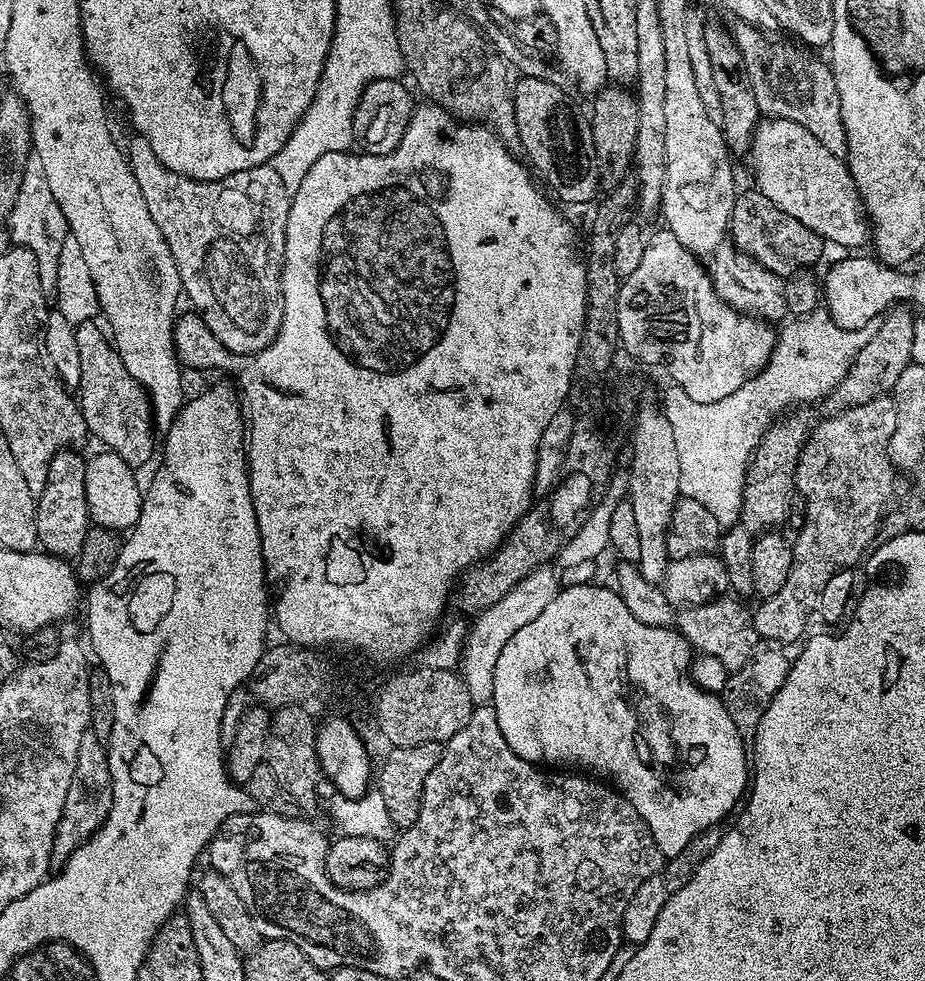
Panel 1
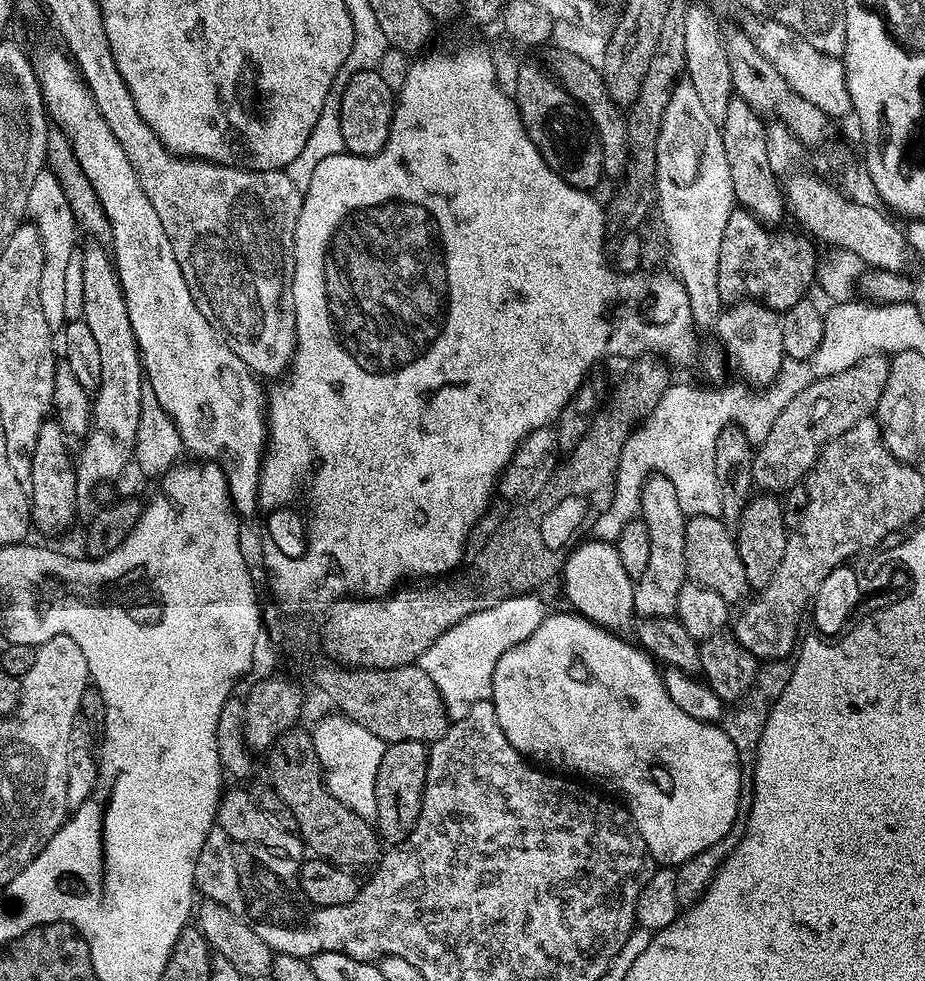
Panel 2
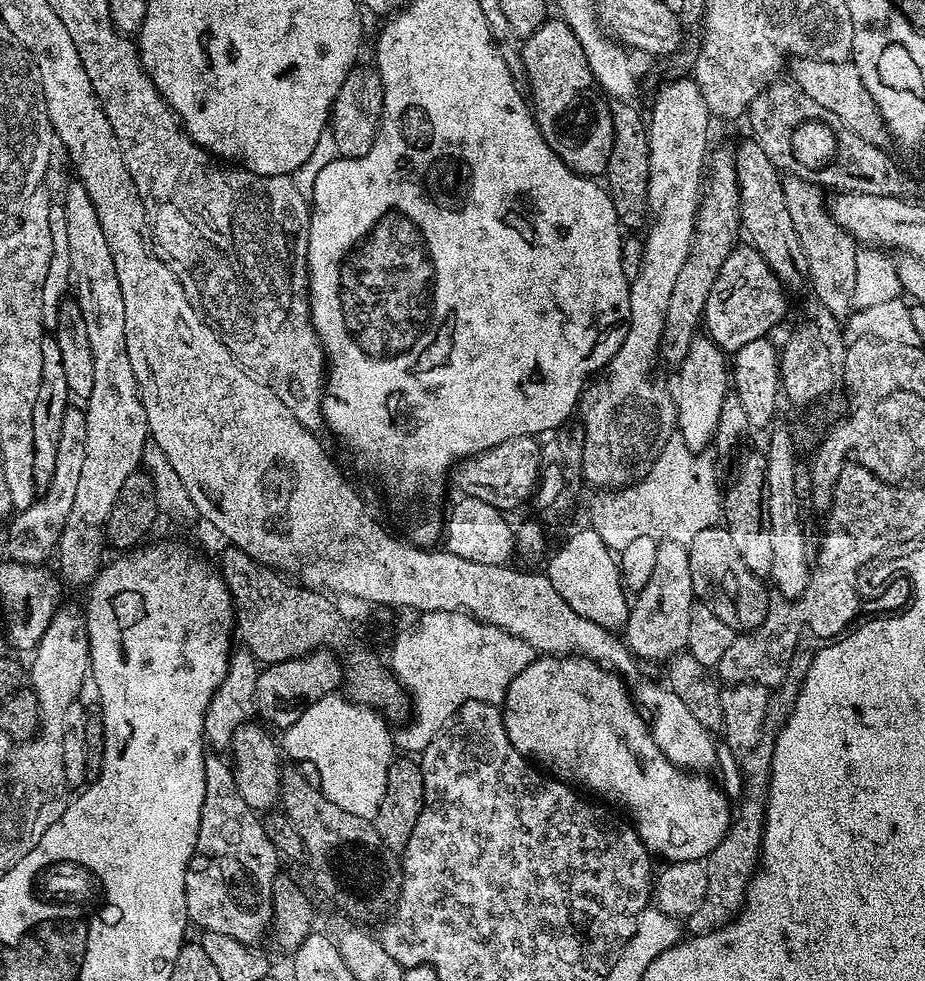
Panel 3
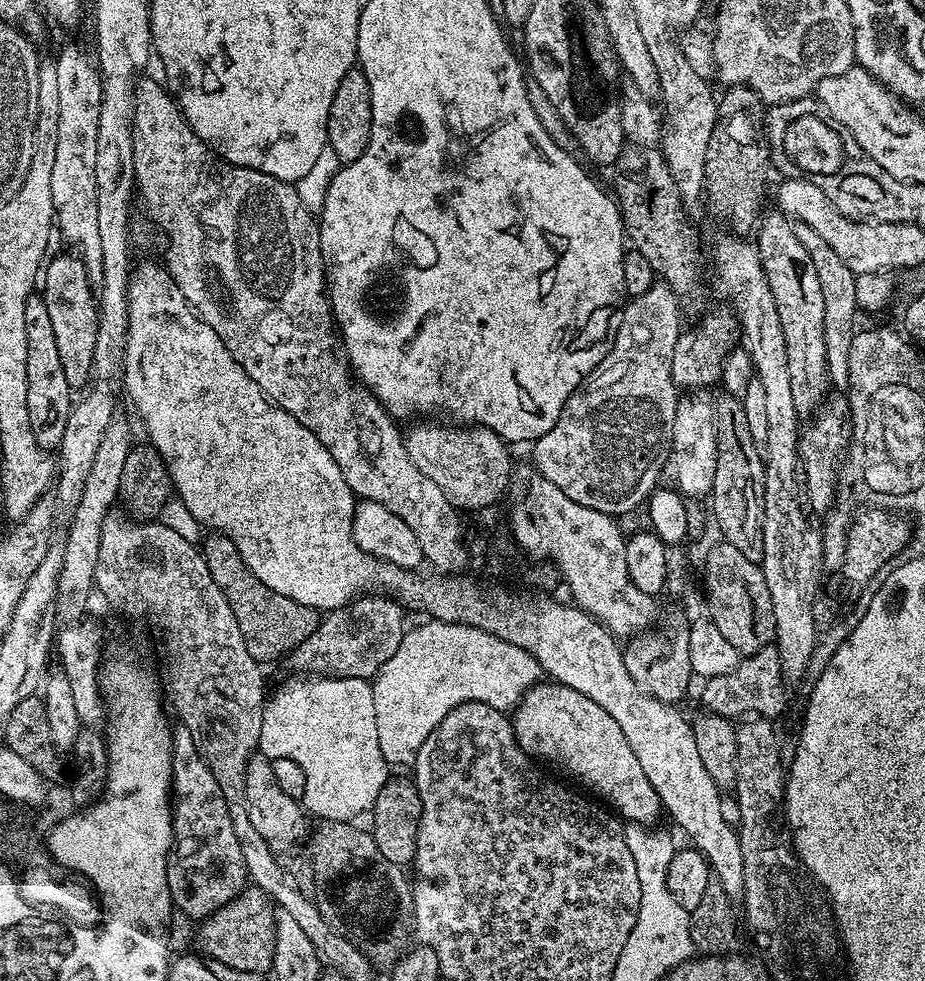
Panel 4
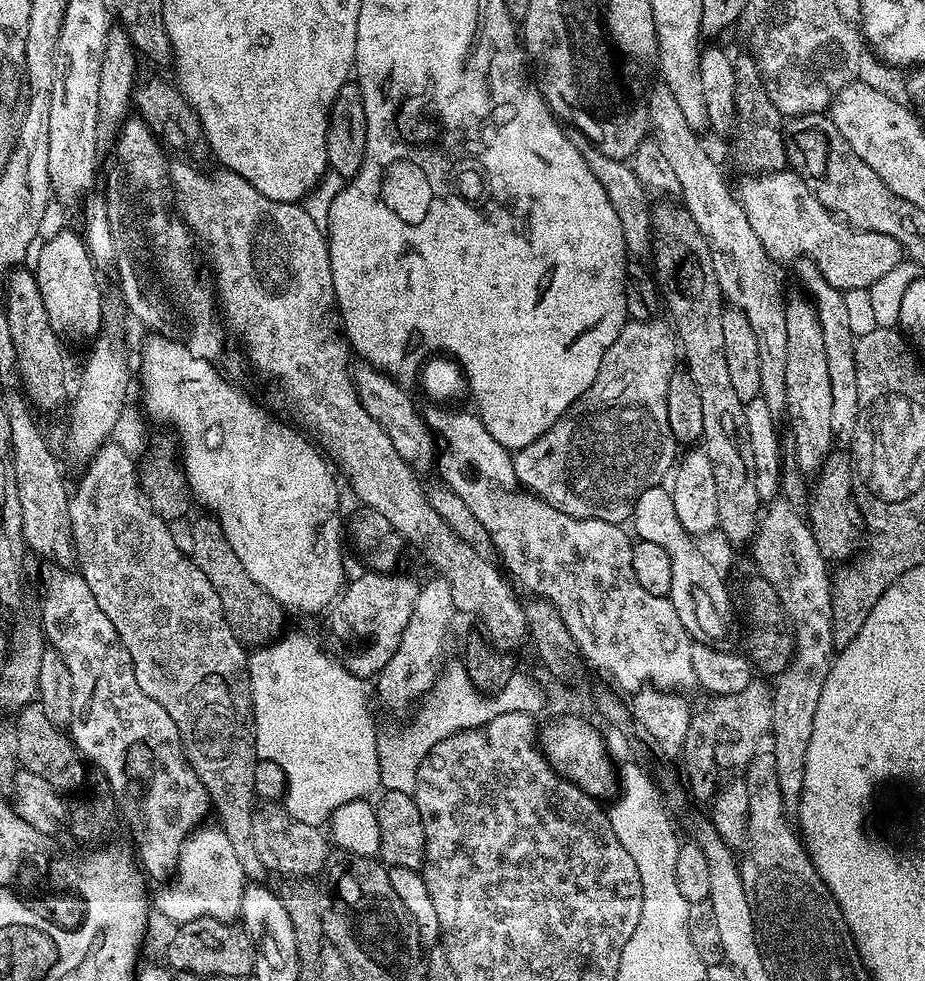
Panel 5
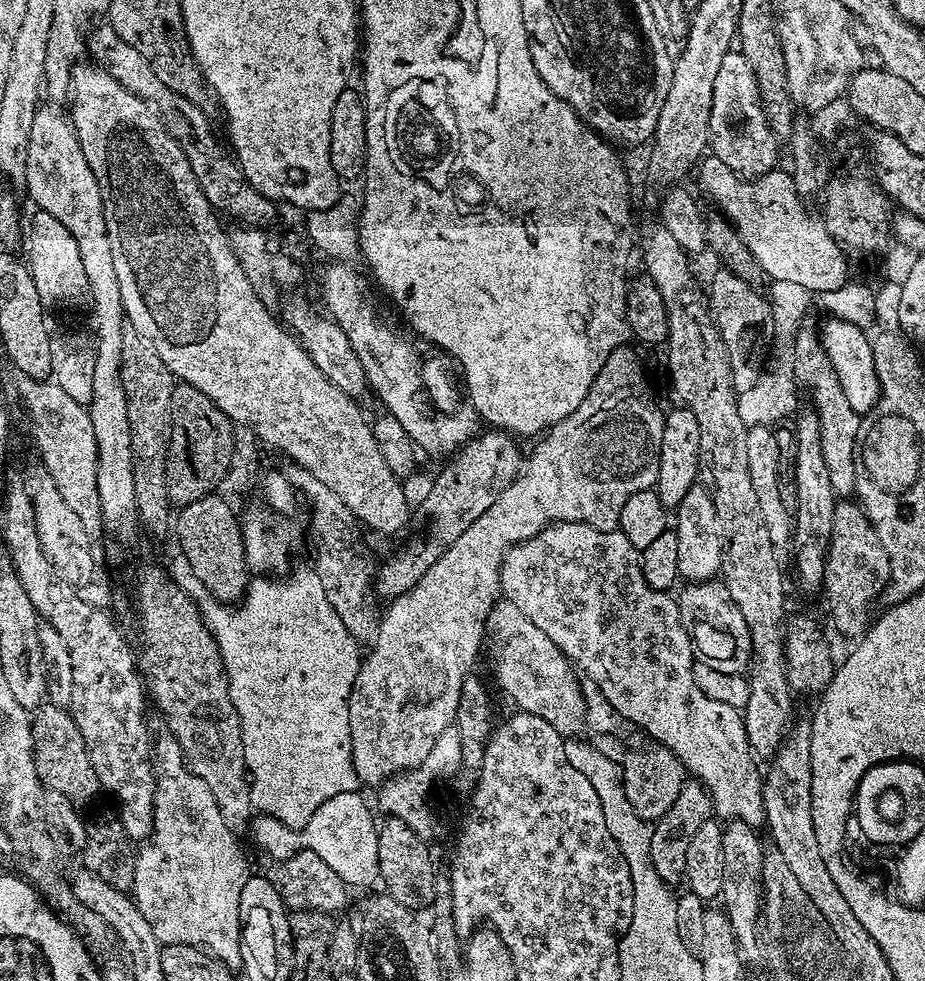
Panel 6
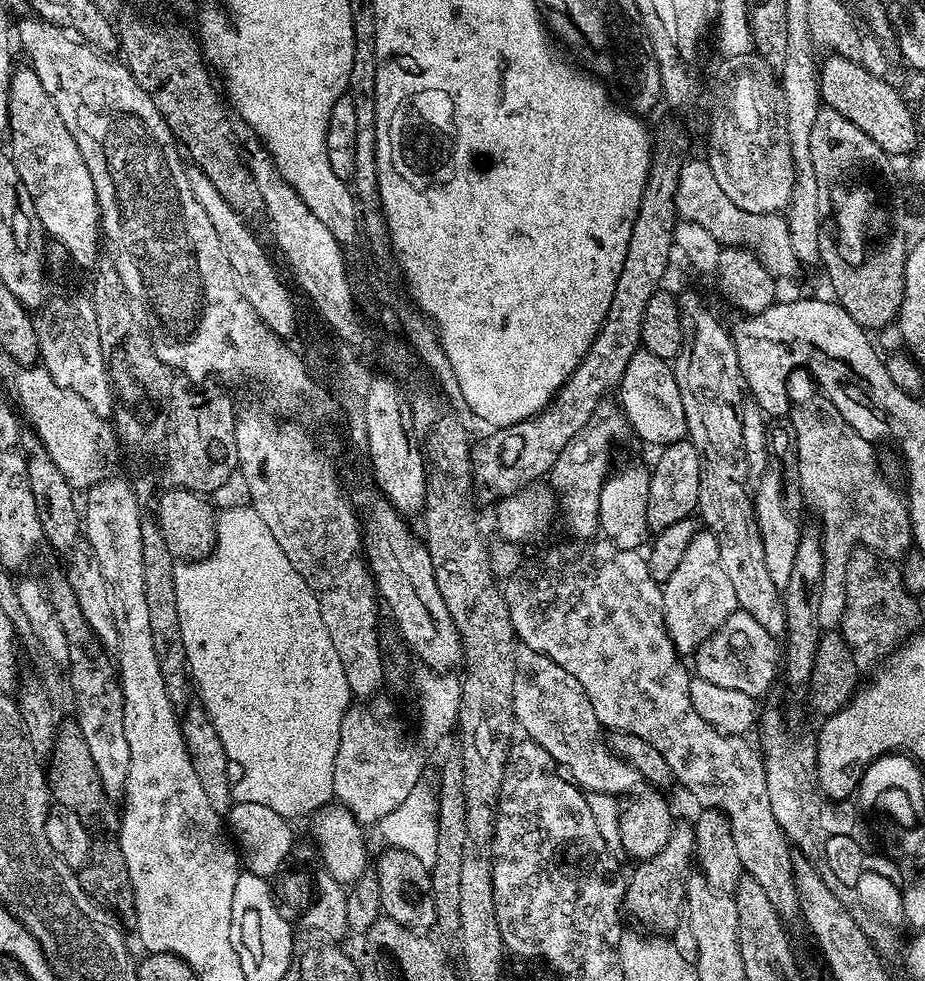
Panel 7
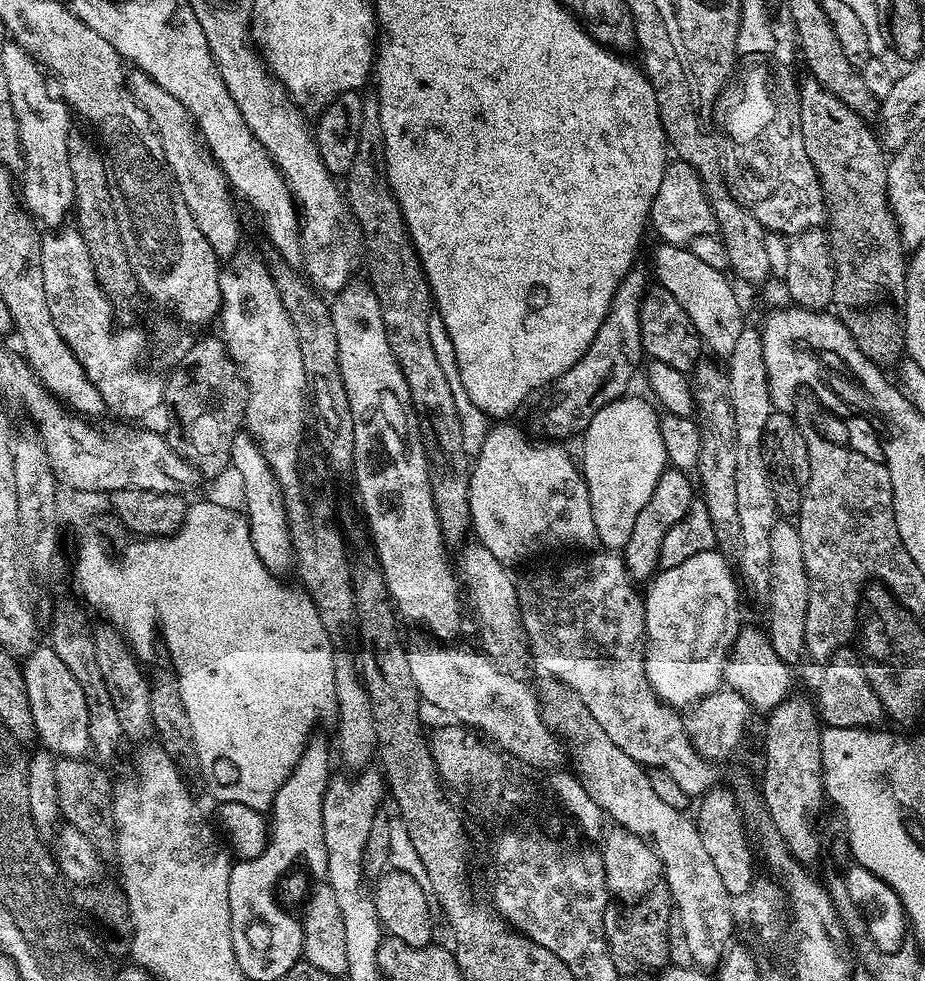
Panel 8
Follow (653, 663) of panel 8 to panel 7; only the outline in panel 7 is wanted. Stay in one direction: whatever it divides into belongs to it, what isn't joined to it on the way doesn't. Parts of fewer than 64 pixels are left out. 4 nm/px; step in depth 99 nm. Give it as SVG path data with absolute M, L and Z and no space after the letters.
M707 530L693 532L674 574L670 574L670 578L662 584L664 625L677 653L691 653L705 635L704 628L711 629L737 608L734 586L730 586L730 578L726 578L726 570L722 570L718 538Z

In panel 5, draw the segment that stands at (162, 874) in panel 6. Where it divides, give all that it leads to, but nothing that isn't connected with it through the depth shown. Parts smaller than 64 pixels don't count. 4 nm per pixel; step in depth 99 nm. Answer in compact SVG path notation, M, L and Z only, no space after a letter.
M200 826L184 837L184 845L180 848L180 857L176 860L174 879L165 883L154 892L154 908L161 912L168 920L173 920L173 925L189 924L191 920L223 920L232 922L240 915L242 894L246 887L246 877L242 866L238 862L226 834L219 826Z

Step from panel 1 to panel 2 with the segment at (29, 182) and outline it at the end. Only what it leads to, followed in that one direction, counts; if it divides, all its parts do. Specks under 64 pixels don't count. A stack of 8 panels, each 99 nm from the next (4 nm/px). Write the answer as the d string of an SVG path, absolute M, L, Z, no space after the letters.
M48 168L40 170L30 186L30 195L27 198L27 217L31 220L42 238L43 270L41 273L41 288L38 294L41 297L42 314L45 315L46 326L53 334L59 333L67 319L65 309L65 271L70 257L77 249L76 230L78 223L67 202L63 188L55 173Z

